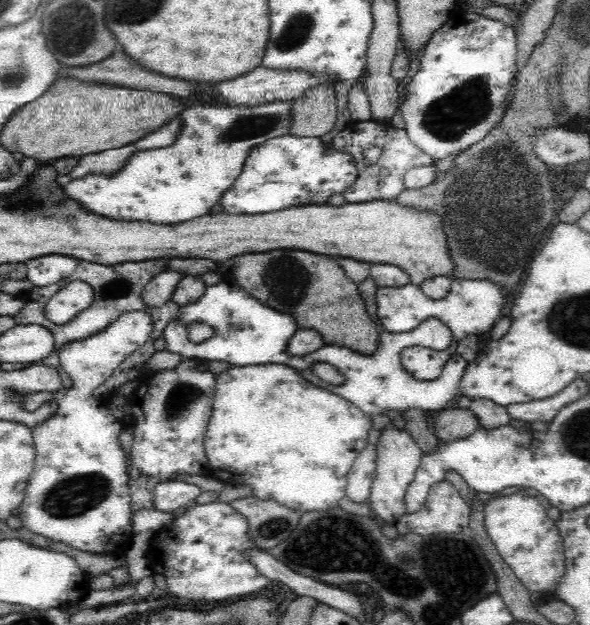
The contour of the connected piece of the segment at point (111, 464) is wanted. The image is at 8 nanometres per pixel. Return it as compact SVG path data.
M132 311L94 337L62 345L60 365L72 377L72 387L22 397L20 407L32 413L48 401L56 401L58 405L52 417L32 429L36 463L24 501L16 513L28 531L52 541L62 541L82 553L126 557L134 533L134 515L128 485L132 479L126 467L126 453L118 439L124 423L100 409L92 393L112 377L114 369L120 367L130 353L148 341L152 329L154 321L146 311Z

